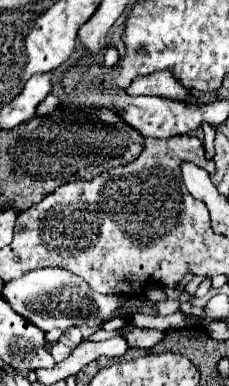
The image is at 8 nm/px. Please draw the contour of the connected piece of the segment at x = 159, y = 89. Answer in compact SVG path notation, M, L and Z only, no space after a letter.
M156 72L148 76L136 76L122 92L130 96L160 96L170 100L188 100L188 90L174 80L170 72Z

